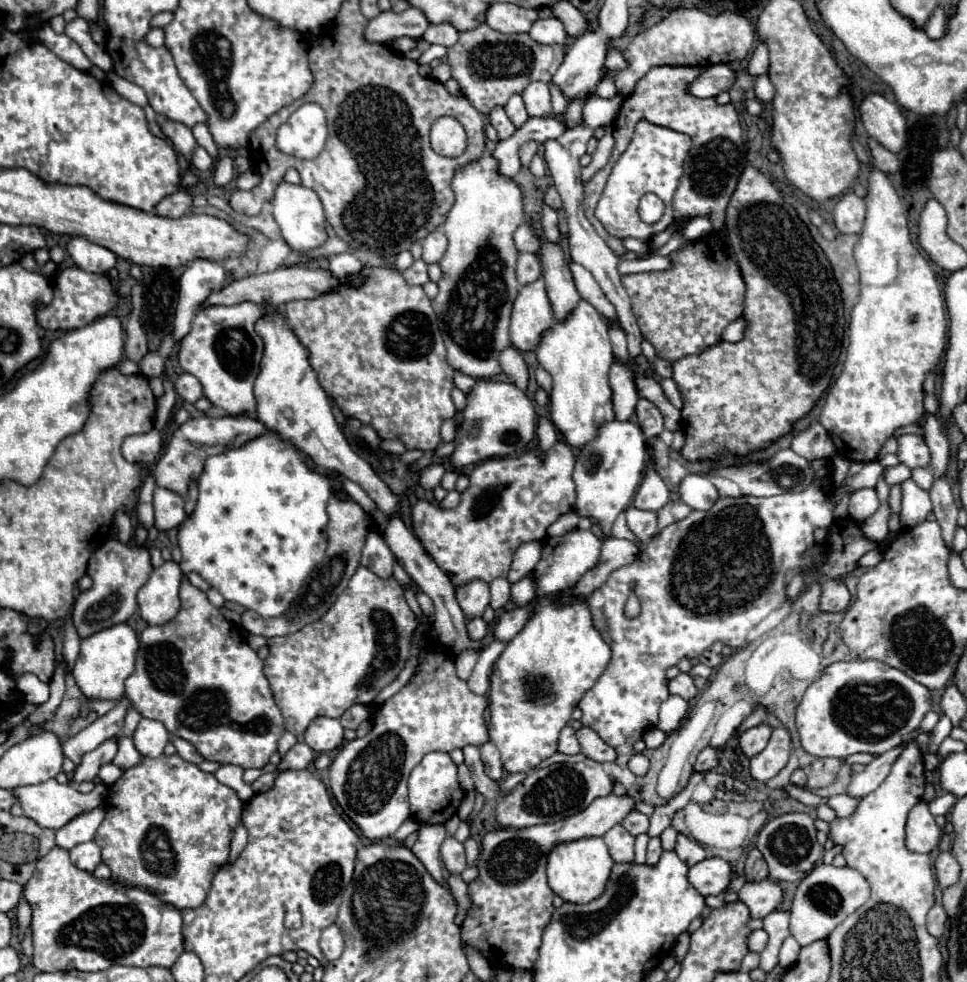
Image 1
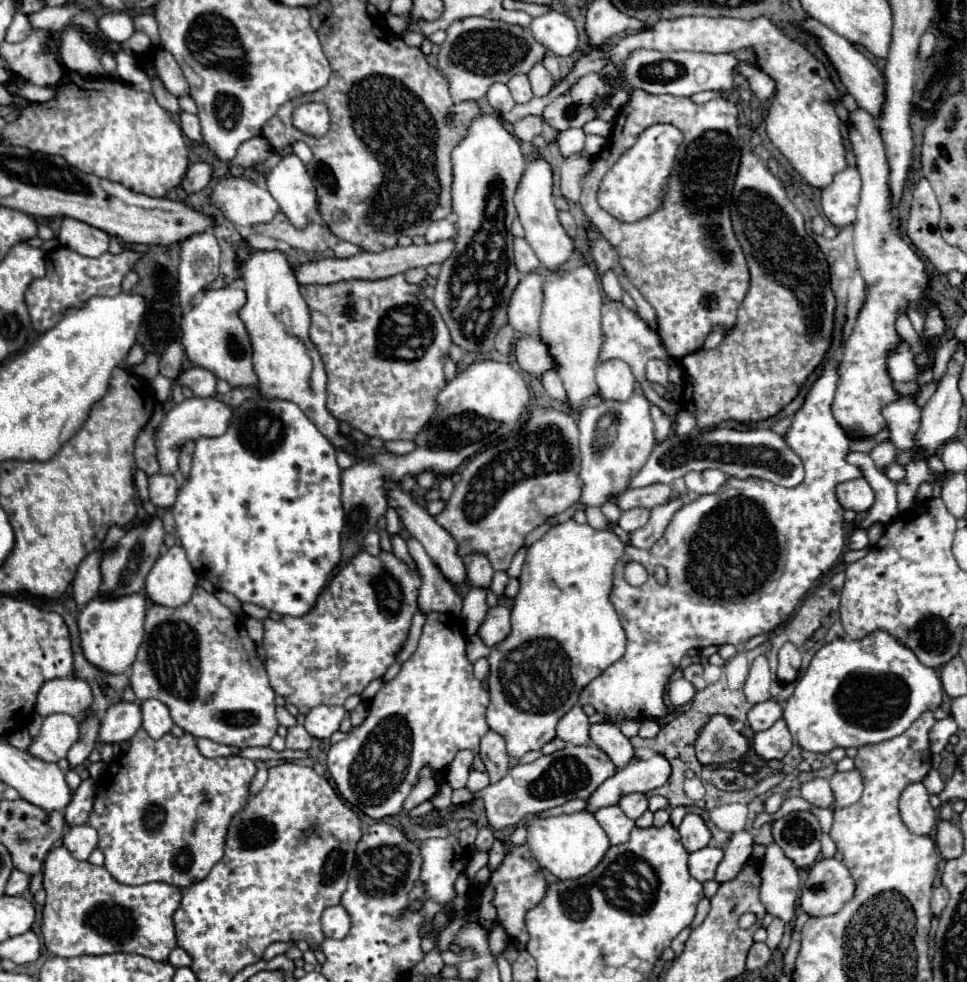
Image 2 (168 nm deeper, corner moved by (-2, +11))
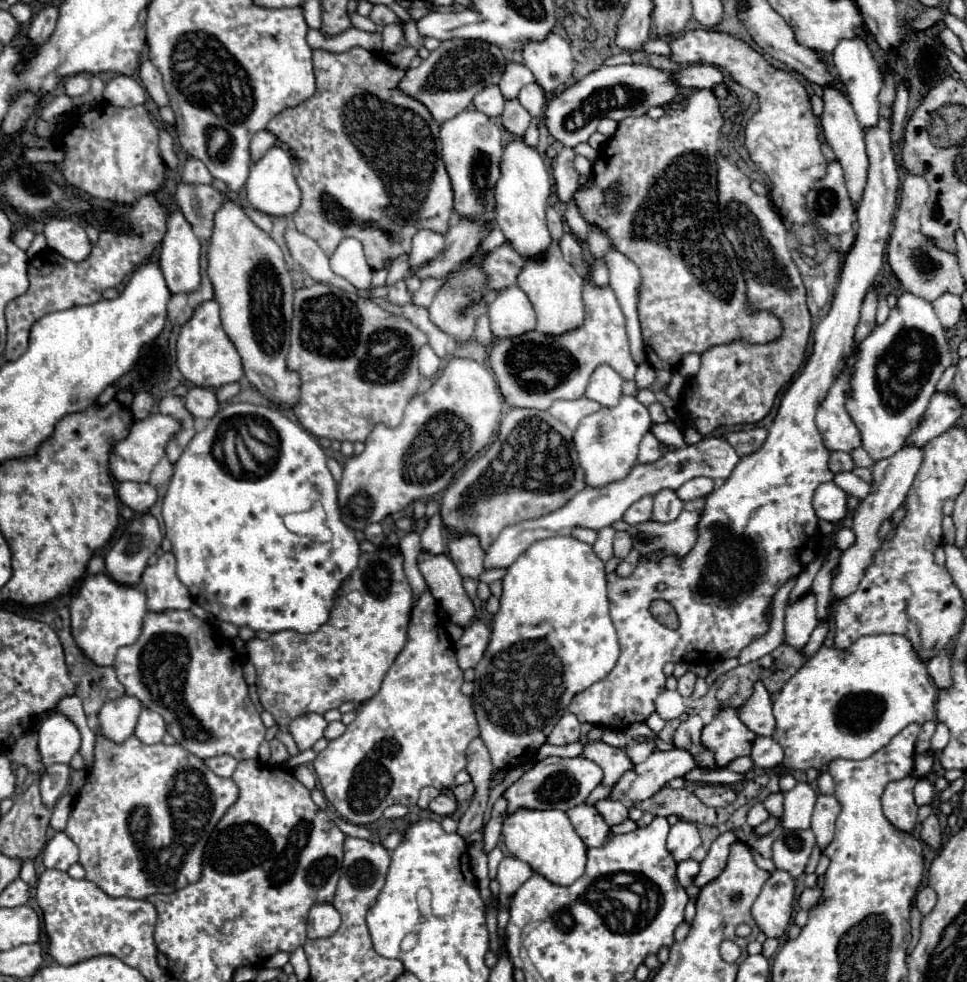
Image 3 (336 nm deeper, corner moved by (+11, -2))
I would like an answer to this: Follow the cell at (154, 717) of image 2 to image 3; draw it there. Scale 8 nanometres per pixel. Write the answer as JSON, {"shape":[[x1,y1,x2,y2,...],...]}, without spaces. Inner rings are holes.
{"shape":[[143,709,135,727,135,737,145,745,155,745,155,743,161,743,163,735,165,735,165,721,161,719,161,715,157,715,155,711]]}

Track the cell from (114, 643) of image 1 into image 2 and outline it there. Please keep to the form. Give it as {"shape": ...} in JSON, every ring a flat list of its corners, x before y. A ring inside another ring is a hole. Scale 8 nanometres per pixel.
{"shape":[[144,592,120,598,104,598,104,596,92,598,78,614,82,650,88,662,110,674,122,674,128,666,132,666,136,650,144,636,144,616,146,616]]}

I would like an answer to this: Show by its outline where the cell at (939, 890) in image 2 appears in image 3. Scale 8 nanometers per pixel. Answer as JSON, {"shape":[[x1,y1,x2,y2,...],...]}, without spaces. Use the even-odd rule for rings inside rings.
{"shape":[[921,887,915,897,915,907,921,911,921,915,927,915,935,907,935,901,937,901,935,891,931,887]]}

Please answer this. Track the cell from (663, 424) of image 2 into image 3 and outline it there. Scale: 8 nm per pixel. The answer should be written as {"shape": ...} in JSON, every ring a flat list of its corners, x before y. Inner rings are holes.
{"shape":[[645,433,639,449,639,463,653,463,661,457,661,443,653,433]]}

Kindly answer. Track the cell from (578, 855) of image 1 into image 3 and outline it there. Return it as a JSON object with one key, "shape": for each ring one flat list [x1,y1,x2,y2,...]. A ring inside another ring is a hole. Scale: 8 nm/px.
{"shape":[[515,811,513,815,503,819,503,837,509,853,525,863,531,865,531,869,539,875,543,875,547,881,555,885,571,885,585,873,587,863,587,847,581,841,581,837,573,831,573,825,563,811]]}

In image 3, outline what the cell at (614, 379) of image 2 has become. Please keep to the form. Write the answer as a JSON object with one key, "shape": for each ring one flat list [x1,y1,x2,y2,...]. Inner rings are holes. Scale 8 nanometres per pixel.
{"shape":[[601,365,591,375,585,397,597,401,603,407,615,407,623,395,621,385,623,385,623,379,609,365]]}

